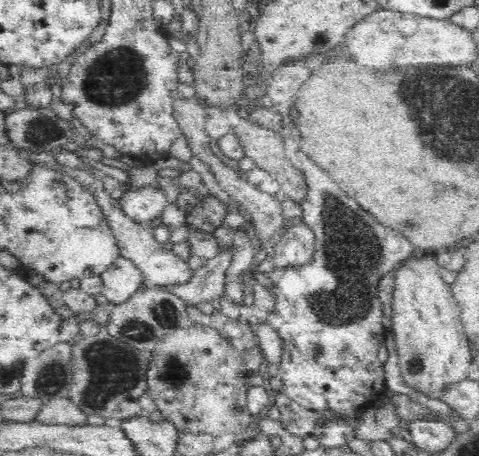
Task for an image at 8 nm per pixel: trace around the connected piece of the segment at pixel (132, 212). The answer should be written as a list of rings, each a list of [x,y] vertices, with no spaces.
[[[151,184],[134,190],[129,188],[119,199],[119,204],[128,219],[142,225],[161,216],[169,203],[166,194]]]

